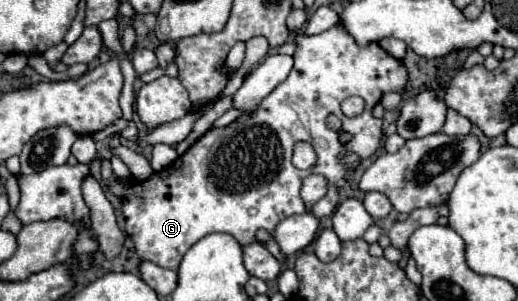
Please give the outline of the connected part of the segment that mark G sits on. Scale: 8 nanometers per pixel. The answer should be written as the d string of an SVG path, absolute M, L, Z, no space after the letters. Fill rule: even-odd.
M338 24L316 36L296 36L296 40L298 48L294 52L290 76L278 84L256 110L240 116L234 124L212 128L166 170L140 182L132 180L124 186L114 178L110 160L102 160L102 180L106 188L122 200L126 234L134 242L138 260L150 260L162 268L178 270L186 250L210 232L230 234L240 246L246 246L256 242L254 234L258 228L272 232L282 218L304 212L324 218L336 210L336 182L352 178L338 162L338 156L352 150L360 160L368 160L378 150L382 120L372 116L372 108L384 92L402 92L408 72L402 60L384 52L376 42L358 46L352 34ZM348 96L364 98L366 106L360 116L346 118L342 114L340 102ZM328 114L336 114L344 128L354 134L350 148L342 148L338 134L328 130ZM298 142L310 142L314 146L316 164L308 170L300 170L292 164L294 146ZM308 174L322 174L328 180L328 194L310 210L300 198L300 186Z

